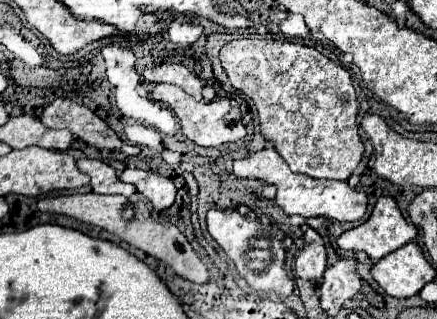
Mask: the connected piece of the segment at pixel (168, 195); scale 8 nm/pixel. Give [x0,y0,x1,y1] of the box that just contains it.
[119,169,175,211]

